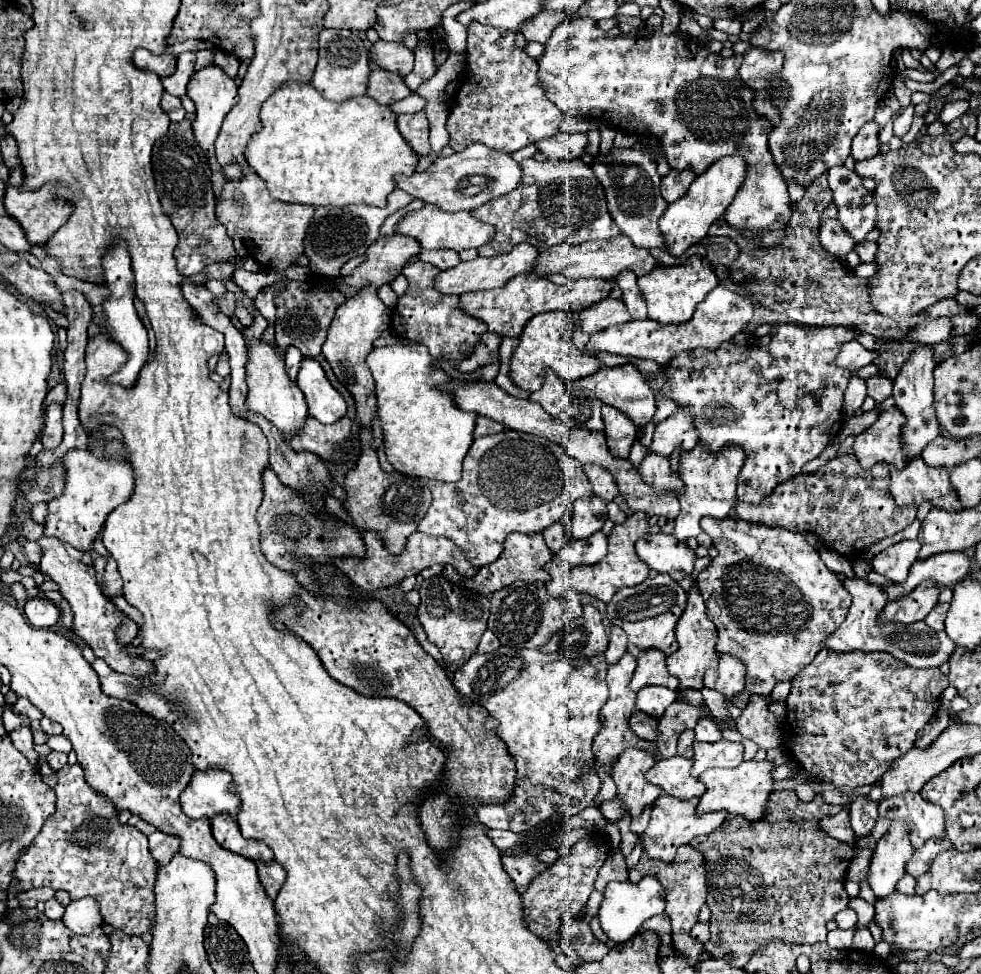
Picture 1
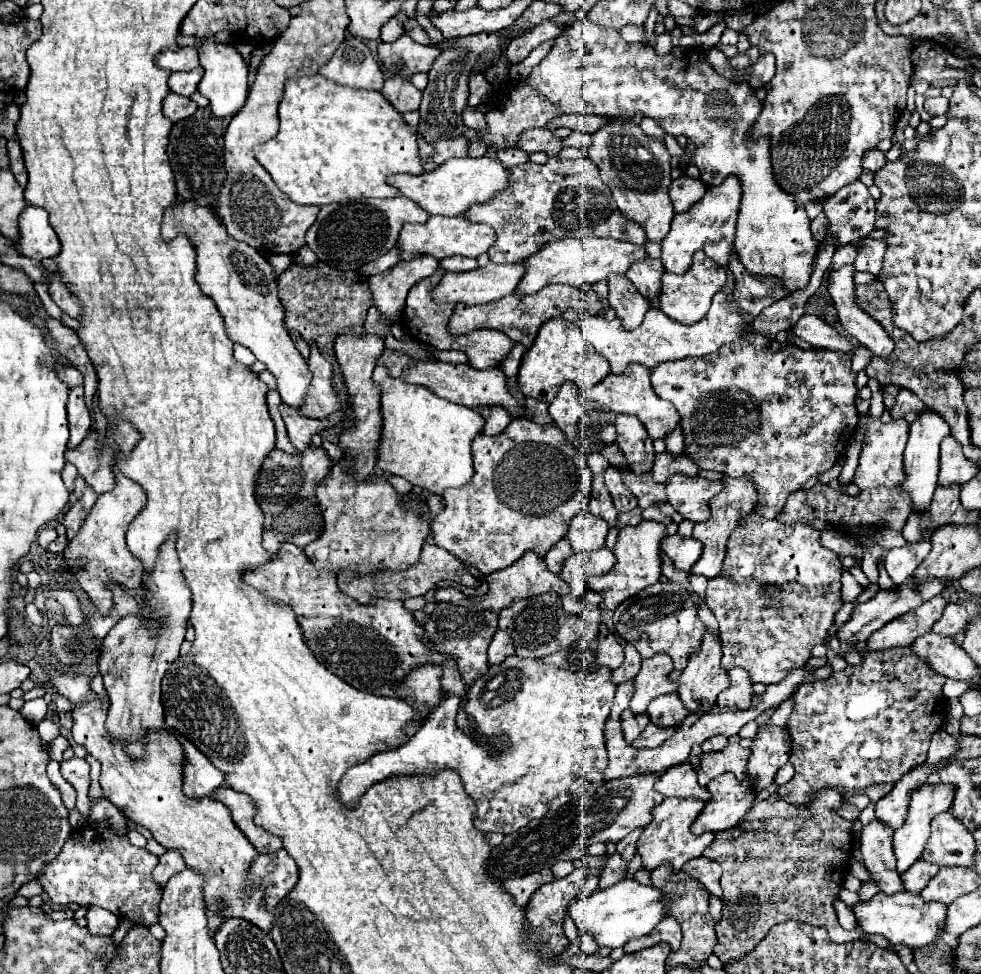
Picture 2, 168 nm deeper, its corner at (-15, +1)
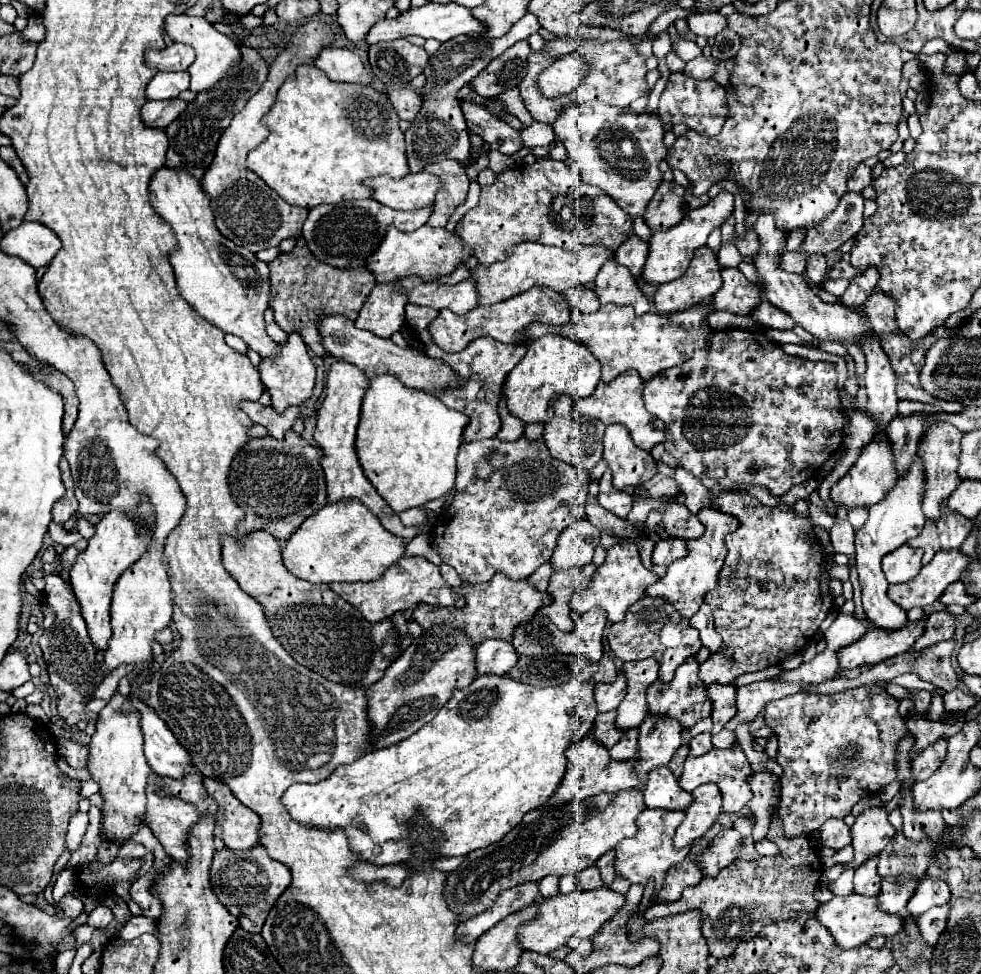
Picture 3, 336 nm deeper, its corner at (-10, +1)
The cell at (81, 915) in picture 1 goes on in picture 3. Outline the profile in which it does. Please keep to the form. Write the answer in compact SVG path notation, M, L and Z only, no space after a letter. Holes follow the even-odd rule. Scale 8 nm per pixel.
M97 906L97 908L89 914L87 924L93 926L93 928L105 928L111 920L113 920L113 912L111 912L107 906Z

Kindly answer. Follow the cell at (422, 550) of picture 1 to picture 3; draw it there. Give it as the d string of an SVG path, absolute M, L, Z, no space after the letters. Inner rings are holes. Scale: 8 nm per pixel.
M421 556L399 558L399 562L395 562L383 576L379 576L377 580L371 580L367 584L363 584L363 582L331 584L331 590L335 594L343 596L347 602L351 602L363 614L363 618L367 618L369 622L381 622L383 618L391 618L395 612L405 612L417 604L461 608L465 602L459 594L455 594L445 584L445 580L439 572L439 566L431 564L429 560L425 560Z

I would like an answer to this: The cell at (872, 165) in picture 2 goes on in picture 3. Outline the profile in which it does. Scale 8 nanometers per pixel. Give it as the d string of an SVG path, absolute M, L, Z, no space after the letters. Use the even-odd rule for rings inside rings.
M859 164L857 170L855 170L855 174L851 176L851 180L847 182L847 190L861 192L869 184L871 184L871 168L867 168L865 164Z

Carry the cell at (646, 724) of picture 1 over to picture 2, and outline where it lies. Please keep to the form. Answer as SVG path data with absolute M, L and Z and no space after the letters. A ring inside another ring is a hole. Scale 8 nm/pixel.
M626 708L622 712L622 730L624 730L624 738L628 742L634 742L648 724L650 722L648 722L648 714L646 712L644 714L632 714L630 708Z

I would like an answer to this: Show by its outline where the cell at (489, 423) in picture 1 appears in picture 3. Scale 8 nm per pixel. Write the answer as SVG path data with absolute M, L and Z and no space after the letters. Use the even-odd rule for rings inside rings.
M407 304L405 312L407 312L409 326L419 332L421 342L425 344L425 354L429 358L437 358L443 364L451 366L451 370L459 378L459 386L457 386L455 394L437 394L435 392L435 396L439 400L443 400L449 408L455 408L455 410L463 412L465 416L469 416L469 422L467 422L465 430L463 430L463 442L477 442L477 440L493 438L501 428L501 420L499 420L499 414L497 414L497 404L501 400L503 382L505 382L507 374L525 358L527 348L523 344L501 344L501 342L485 336L485 338L479 338L479 340L471 342L463 352L447 354L439 346L433 344L433 340L429 338L429 330L427 330L429 322L437 316L437 310Z

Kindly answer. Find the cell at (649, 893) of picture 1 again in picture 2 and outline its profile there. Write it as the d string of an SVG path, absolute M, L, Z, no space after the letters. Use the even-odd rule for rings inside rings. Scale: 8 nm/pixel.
M624 878L622 882L606 890L598 890L586 898L576 900L570 908L570 916L574 918L578 930L596 938L600 946L618 948L634 938L648 936L668 916L670 906L672 898L664 890L654 886L642 886L632 878Z

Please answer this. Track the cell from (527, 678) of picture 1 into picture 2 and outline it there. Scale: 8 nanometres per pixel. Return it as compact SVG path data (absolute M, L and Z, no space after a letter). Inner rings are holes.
M508 656L500 666L490 666L488 672L484 676L480 676L468 690L468 704L466 704L466 712L476 720L476 728L480 730L482 736L494 736L498 732L504 732L508 736L508 748L506 751L495 751L494 755L489 754L489 748L486 739L479 737L470 737L466 734L462 734L458 728L456 728L456 712L458 712L458 698L456 696L448 696L424 722L424 726L414 734L414 738L410 742L406 742L404 746L396 748L396 750L388 750L388 752L380 752L376 756L372 756L370 760L366 760L364 764L356 764L352 766L344 780L340 782L340 800L348 806L354 806L358 802L358 798L366 792L366 788L370 788L372 784L388 778L388 776L396 776L396 774L434 774L436 770L444 770L444 768L456 768L462 776L462 782L464 782L464 790L474 798L476 802L476 828L484 830L484 832L502 832L502 834L510 834L510 832L516 832L520 828L524 828L528 822L536 820L536 818L544 818L546 812L550 810L558 810L560 806L580 798L580 794L584 796L592 796L596 794L596 790L604 784L604 770L608 766L608 754L606 754L606 746L604 746L604 722L608 720L608 714L610 714L610 708L612 708L612 702L614 702L614 694L616 694L616 684L612 682L612 670L608 670L606 666L602 666L600 670L592 672L592 674L582 674L582 672L570 672L570 670L562 670L562 668L556 668L556 666L550 666L550 664L544 664L540 658L520 658L520 656Z

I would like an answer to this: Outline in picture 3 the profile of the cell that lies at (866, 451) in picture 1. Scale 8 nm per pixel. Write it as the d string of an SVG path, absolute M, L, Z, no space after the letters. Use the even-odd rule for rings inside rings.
M875 436L861 450L861 456L851 466L851 470L845 476L841 476L837 484L831 486L829 494L831 494L831 500L835 502L835 506L843 506L847 510L871 508L871 506L875 506L875 502L883 500L883 494L887 494L887 490L891 490L891 486L895 486L895 480L897 480L897 472L895 472L889 440L885 436Z

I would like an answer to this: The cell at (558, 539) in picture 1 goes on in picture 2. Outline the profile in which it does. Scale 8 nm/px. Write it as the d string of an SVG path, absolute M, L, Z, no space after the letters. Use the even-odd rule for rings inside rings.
M562 538L556 546L550 548L550 552L548 552L544 558L546 558L548 568L552 568L552 572L558 574L560 568L562 568L562 564L564 564L564 560L566 560L568 556L572 556L572 554L574 554L572 544L568 544L568 538Z

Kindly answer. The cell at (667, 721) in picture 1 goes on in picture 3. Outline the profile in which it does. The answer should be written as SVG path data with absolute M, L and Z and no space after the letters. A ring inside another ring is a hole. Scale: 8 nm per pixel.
M631 728L619 738L619 742L609 750L611 760L631 760L637 754L637 728Z

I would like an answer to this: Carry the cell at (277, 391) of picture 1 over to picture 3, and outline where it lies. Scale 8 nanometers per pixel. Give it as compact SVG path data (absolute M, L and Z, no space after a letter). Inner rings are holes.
M167 166L159 168L159 174L153 174L149 182L149 198L157 214L171 224L177 236L177 250L171 252L169 258L171 266L175 268L181 296L205 320L219 326L223 332L243 338L245 344L257 350L263 358L275 356L277 346L267 336L263 322L263 312L269 306L267 264L257 260L257 256L247 248L235 246L215 228L207 192L201 188L199 180L191 178L189 174Z

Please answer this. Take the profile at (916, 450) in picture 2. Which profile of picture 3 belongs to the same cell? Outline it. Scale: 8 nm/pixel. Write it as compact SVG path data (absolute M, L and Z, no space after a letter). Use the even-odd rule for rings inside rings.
M915 456L915 462L905 478L897 482L897 486L887 492L887 496L875 504L869 510L869 520L861 530L857 530L855 546L857 546L857 572L859 572L859 582L863 588L863 608L869 618L869 622L875 628L885 628L885 630L899 630L907 624L907 614L895 606L887 598L887 586L889 582L883 578L881 570L881 558L889 554L891 550L897 550L899 546L907 544L911 538L919 536L919 532L925 526L925 516L921 510L921 500L923 500L923 488L925 488L925 476L923 476L923 466L919 456Z

